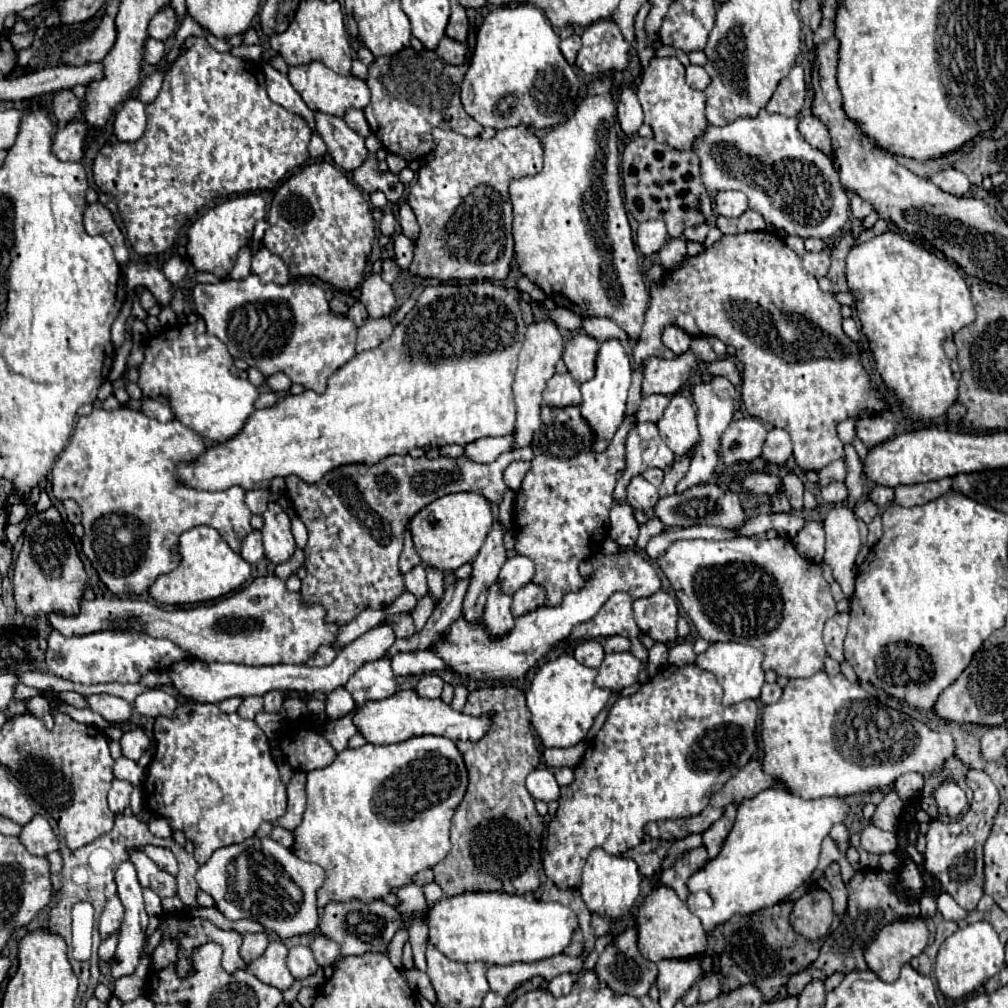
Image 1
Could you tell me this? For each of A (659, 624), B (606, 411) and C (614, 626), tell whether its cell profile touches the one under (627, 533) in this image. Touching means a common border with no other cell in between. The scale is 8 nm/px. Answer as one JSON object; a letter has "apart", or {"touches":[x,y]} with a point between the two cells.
{"A":"apart","B":"apart","C":"apart"}

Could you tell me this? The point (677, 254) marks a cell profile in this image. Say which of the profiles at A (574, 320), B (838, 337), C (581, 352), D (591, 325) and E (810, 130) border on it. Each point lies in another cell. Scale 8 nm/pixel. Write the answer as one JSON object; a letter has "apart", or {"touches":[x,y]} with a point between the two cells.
{"A":"apart","B":{"touches":[676,264]},"C":"apart","D":"apart","E":"apart"}

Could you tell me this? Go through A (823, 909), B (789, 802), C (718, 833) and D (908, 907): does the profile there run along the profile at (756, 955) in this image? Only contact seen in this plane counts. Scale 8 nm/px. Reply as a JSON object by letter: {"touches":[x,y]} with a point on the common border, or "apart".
{"A":{"touches":[798,931]},"B":{"touches":[746,913]},"C":"apart","D":{"touches":[809,966]}}

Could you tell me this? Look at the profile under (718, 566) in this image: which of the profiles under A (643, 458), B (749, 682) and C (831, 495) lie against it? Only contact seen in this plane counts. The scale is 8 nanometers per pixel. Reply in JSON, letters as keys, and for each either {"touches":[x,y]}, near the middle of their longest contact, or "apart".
{"A":"apart","B":{"touches":[746,644]},"C":"apart"}

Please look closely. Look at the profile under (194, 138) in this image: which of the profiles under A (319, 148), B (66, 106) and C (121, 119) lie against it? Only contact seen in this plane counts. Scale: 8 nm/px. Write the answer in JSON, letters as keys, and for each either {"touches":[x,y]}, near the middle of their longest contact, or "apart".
{"A":{"touches":[307,147]},"B":"apart","C":{"touches":[144,129]}}

